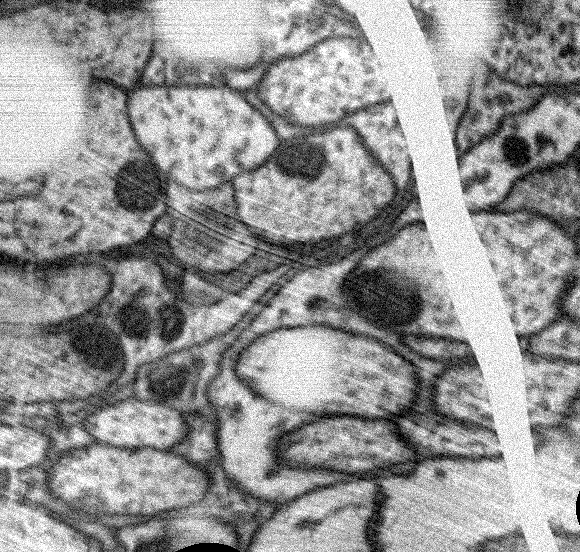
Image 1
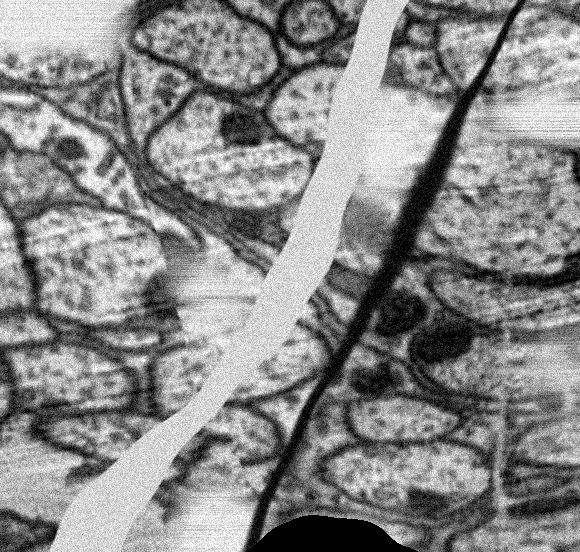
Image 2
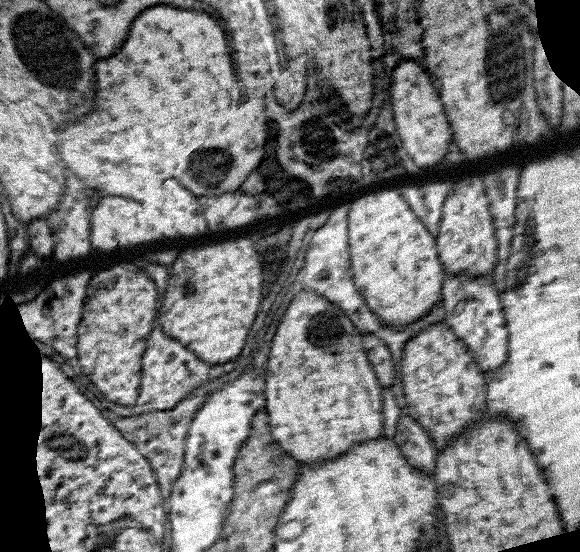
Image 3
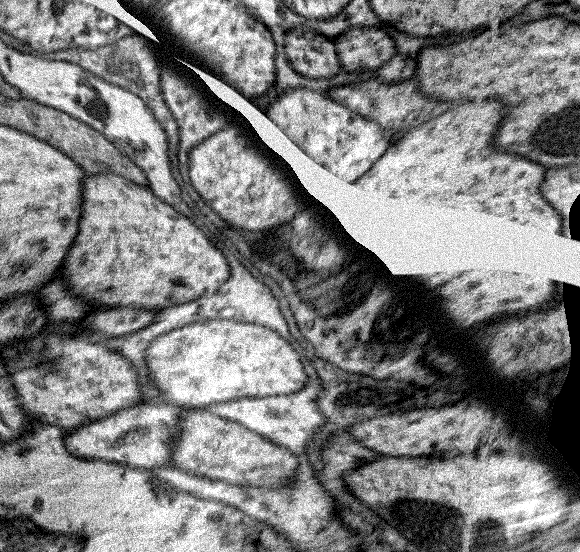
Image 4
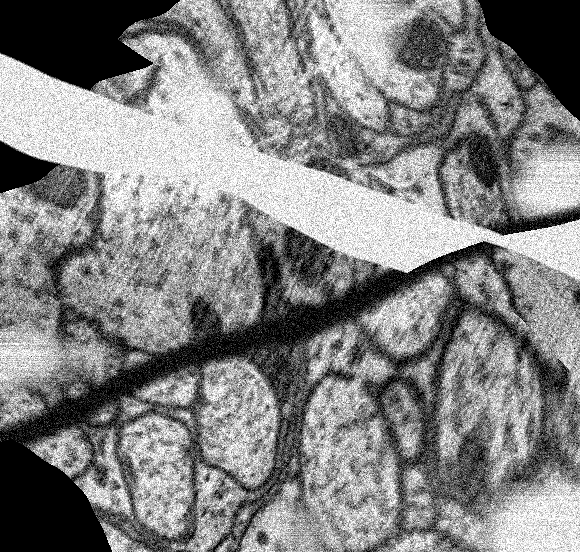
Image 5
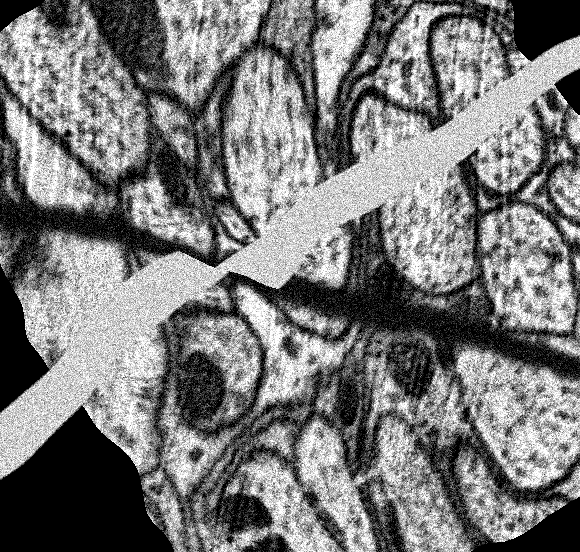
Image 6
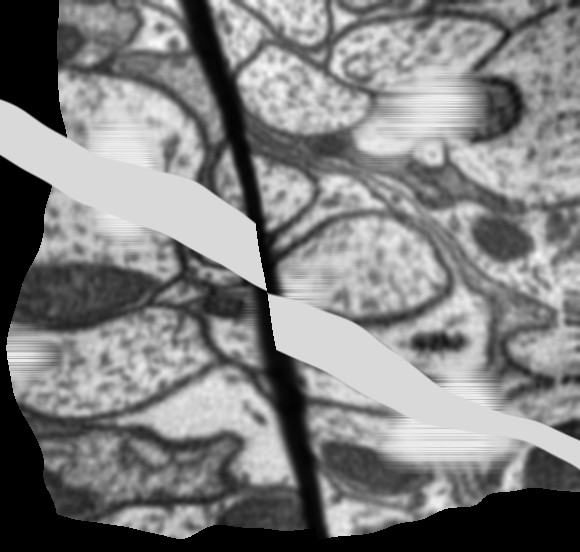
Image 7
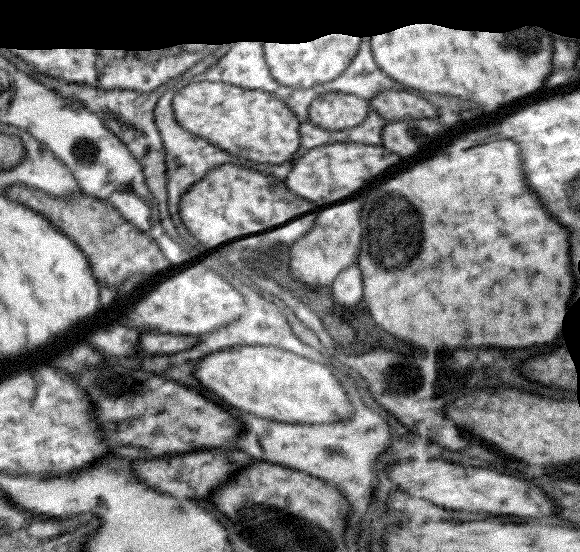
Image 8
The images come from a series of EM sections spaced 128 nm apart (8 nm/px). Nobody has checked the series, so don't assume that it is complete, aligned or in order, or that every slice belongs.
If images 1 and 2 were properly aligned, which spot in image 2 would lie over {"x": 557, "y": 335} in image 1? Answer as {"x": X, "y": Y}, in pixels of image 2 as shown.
{"x": 9, "y": 314}

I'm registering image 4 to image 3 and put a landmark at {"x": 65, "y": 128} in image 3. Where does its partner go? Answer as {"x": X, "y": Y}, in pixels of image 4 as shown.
{"x": 484, "y": 117}

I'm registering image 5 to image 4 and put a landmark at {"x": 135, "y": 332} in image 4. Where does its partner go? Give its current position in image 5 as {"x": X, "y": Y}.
{"x": 415, "y": 415}

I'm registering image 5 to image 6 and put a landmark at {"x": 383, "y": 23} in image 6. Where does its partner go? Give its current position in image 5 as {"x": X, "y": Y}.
{"x": 229, "y": 536}

